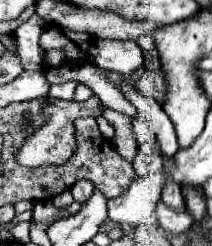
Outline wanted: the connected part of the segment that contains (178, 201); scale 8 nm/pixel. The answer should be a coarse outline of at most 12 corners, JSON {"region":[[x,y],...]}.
{"region":[[168,180],[162,202],[176,212],[186,212],[182,190]]}

